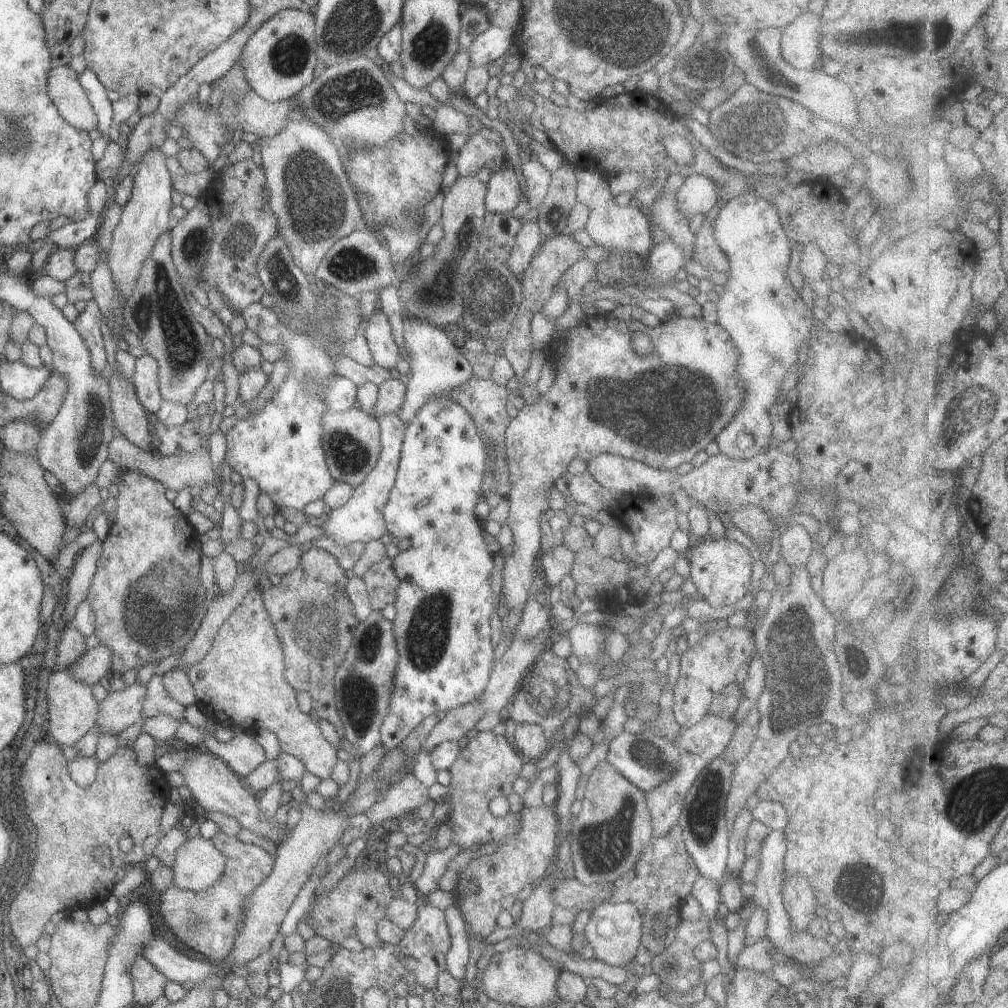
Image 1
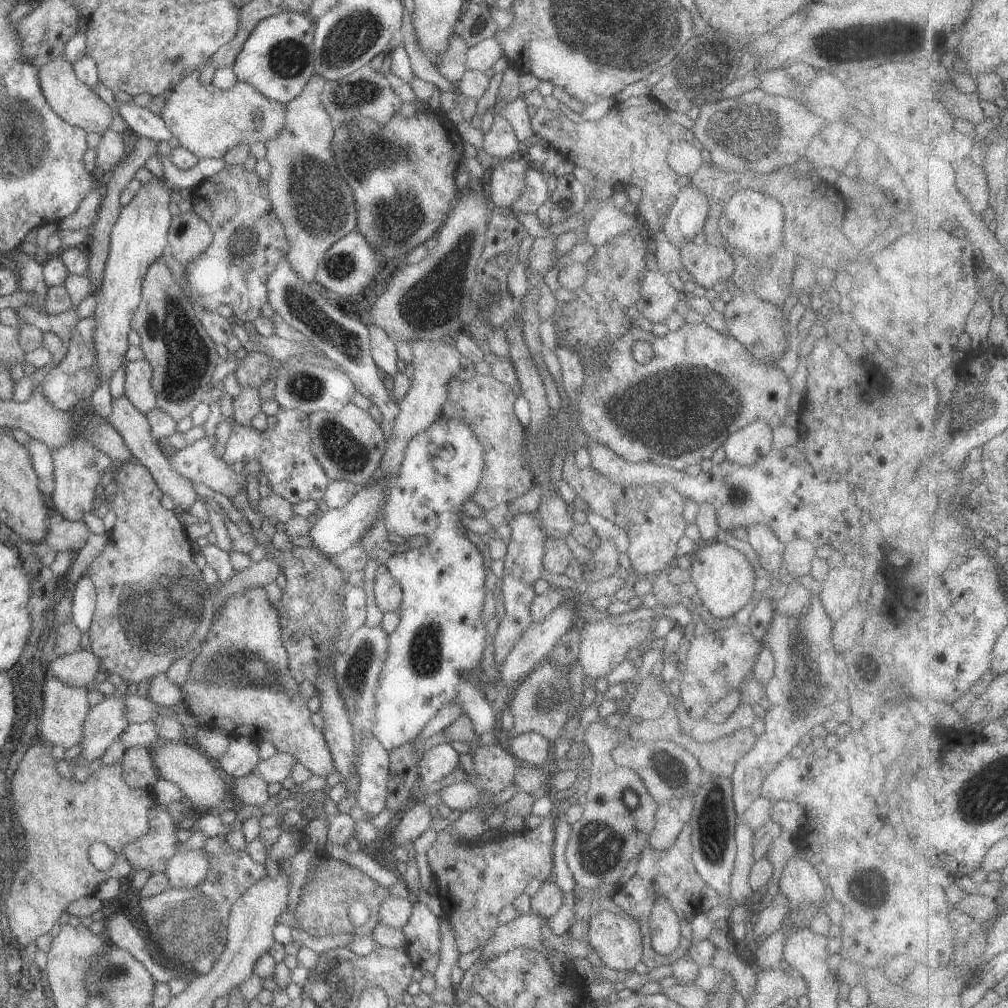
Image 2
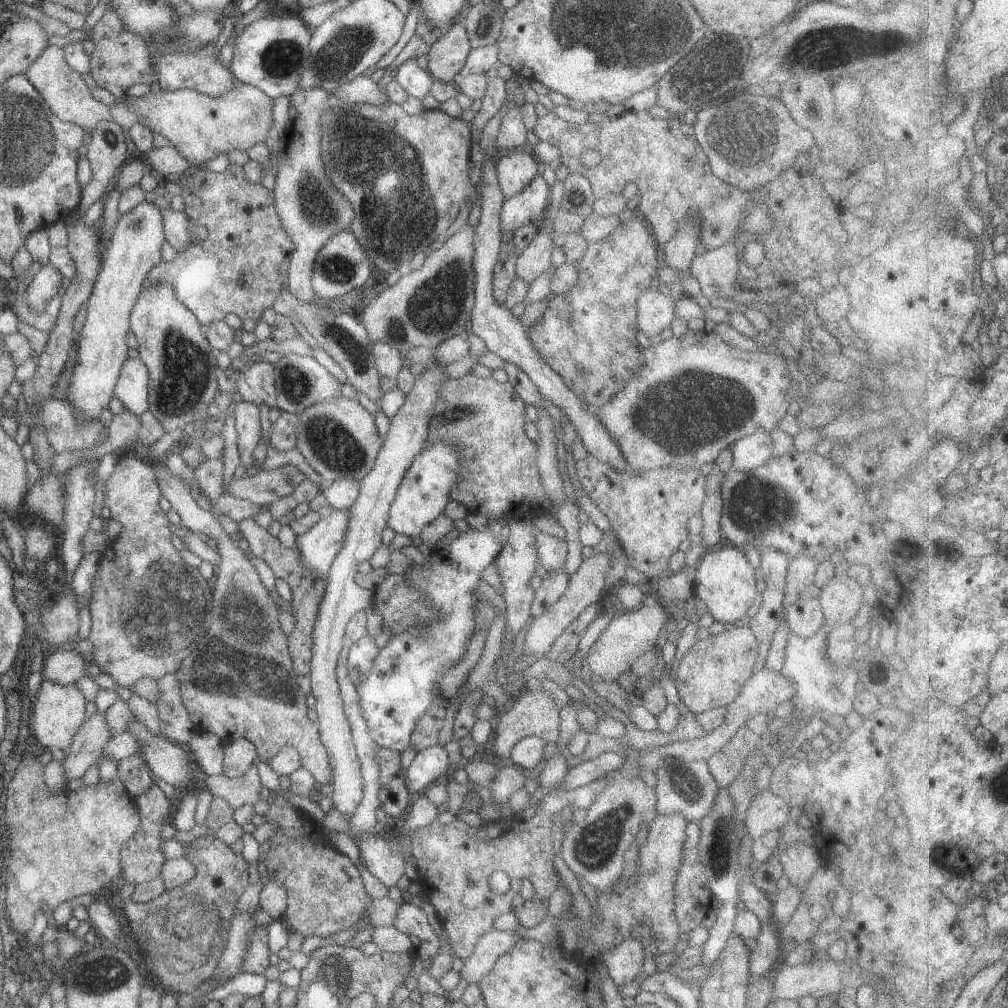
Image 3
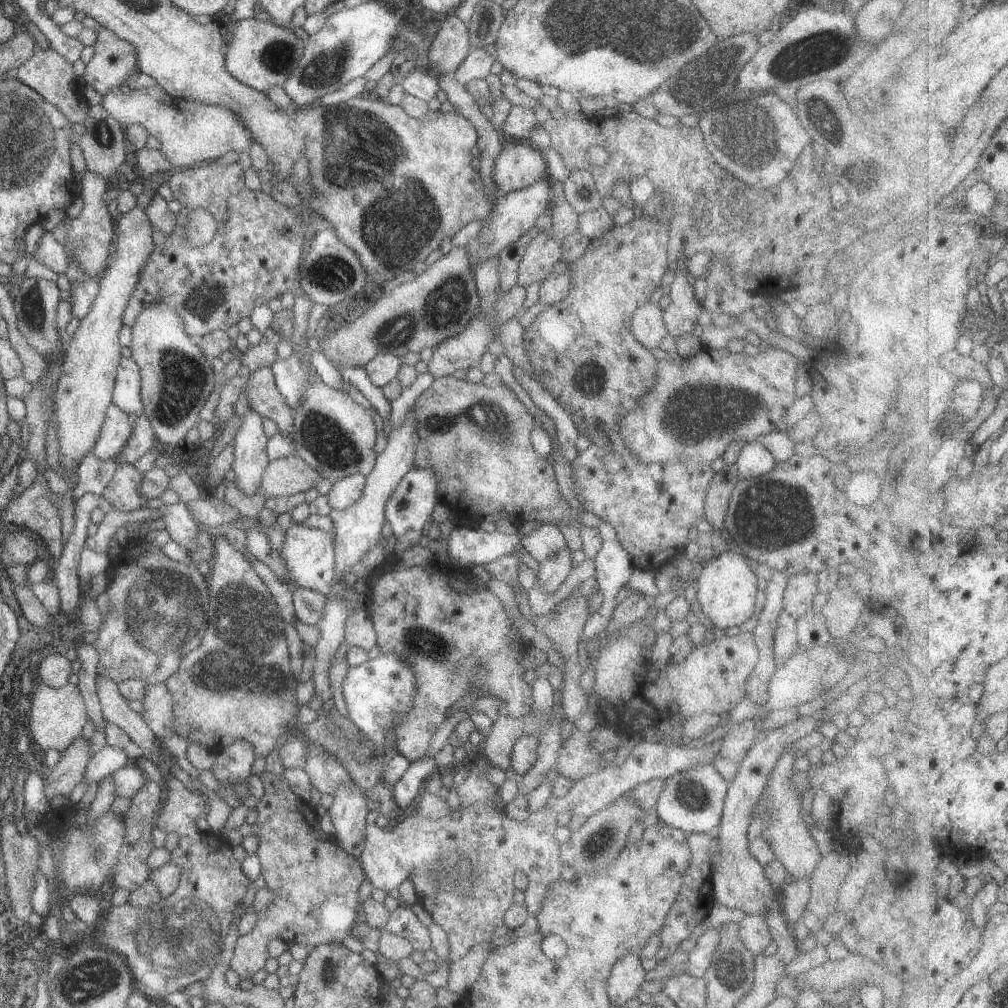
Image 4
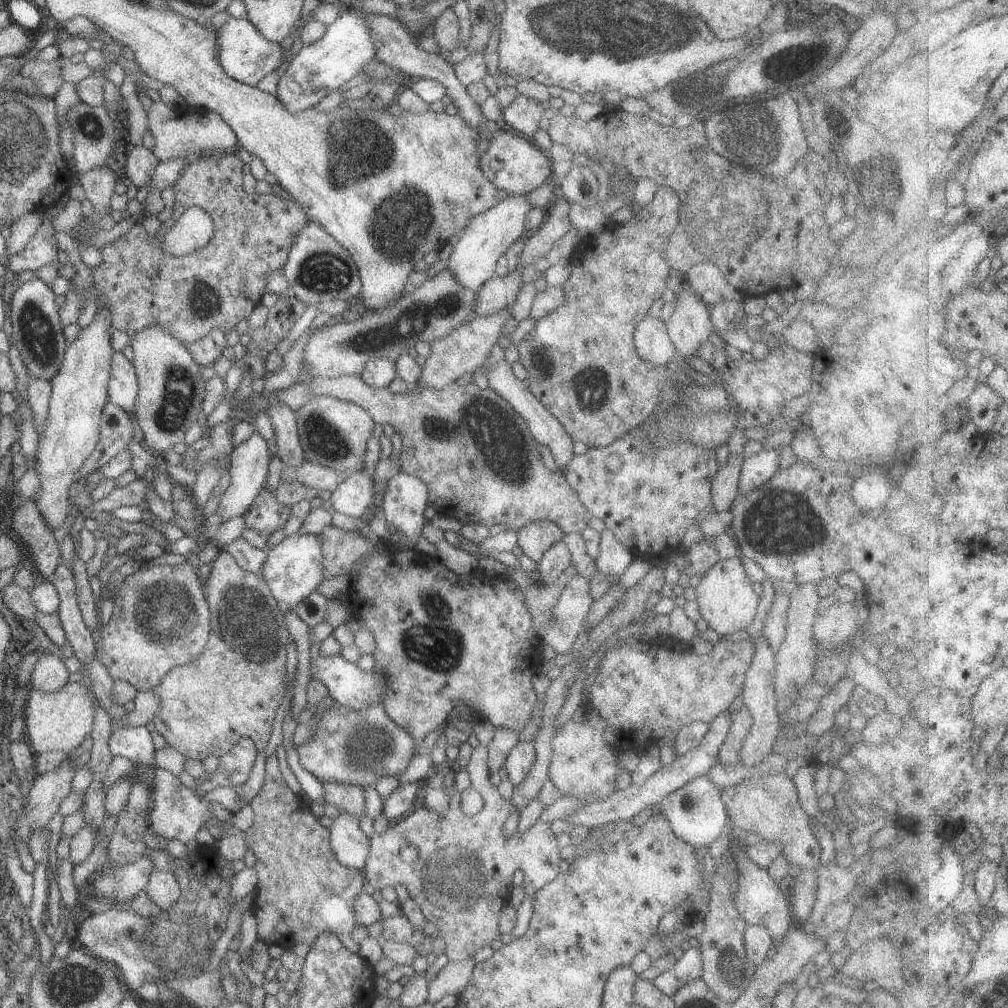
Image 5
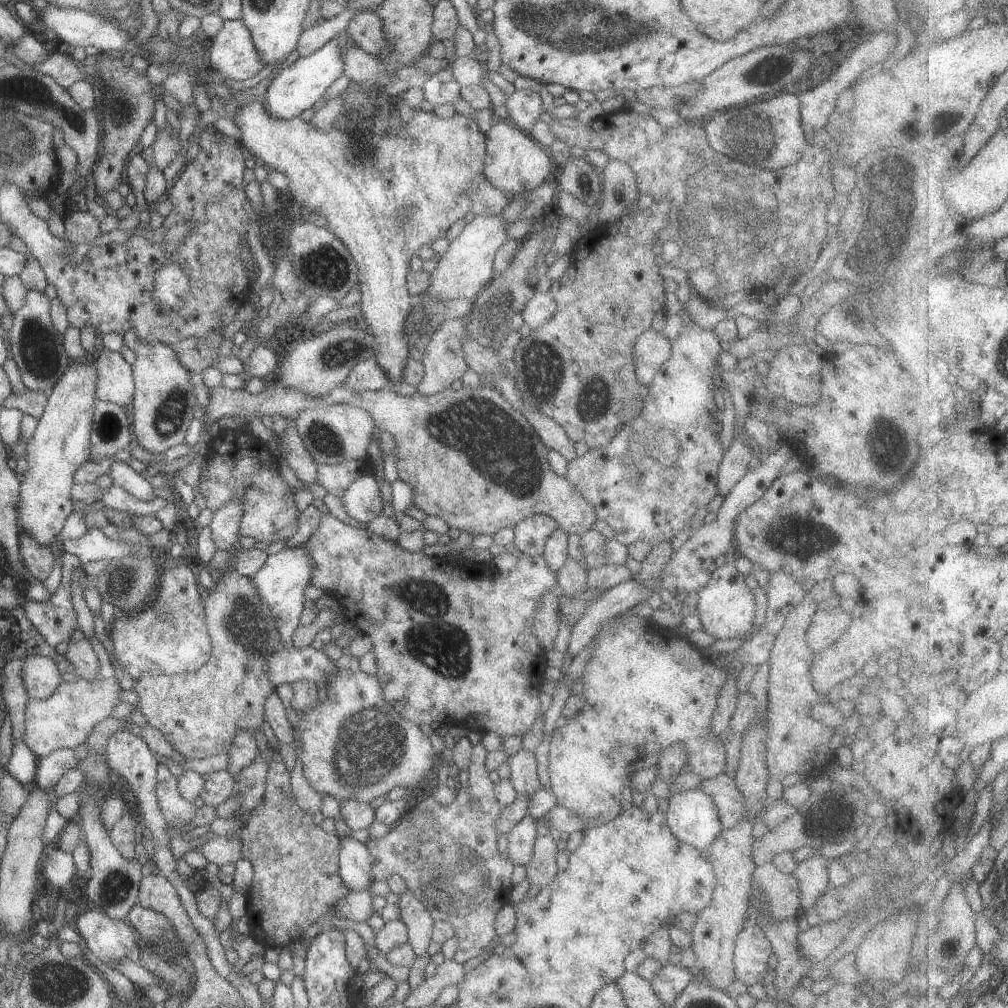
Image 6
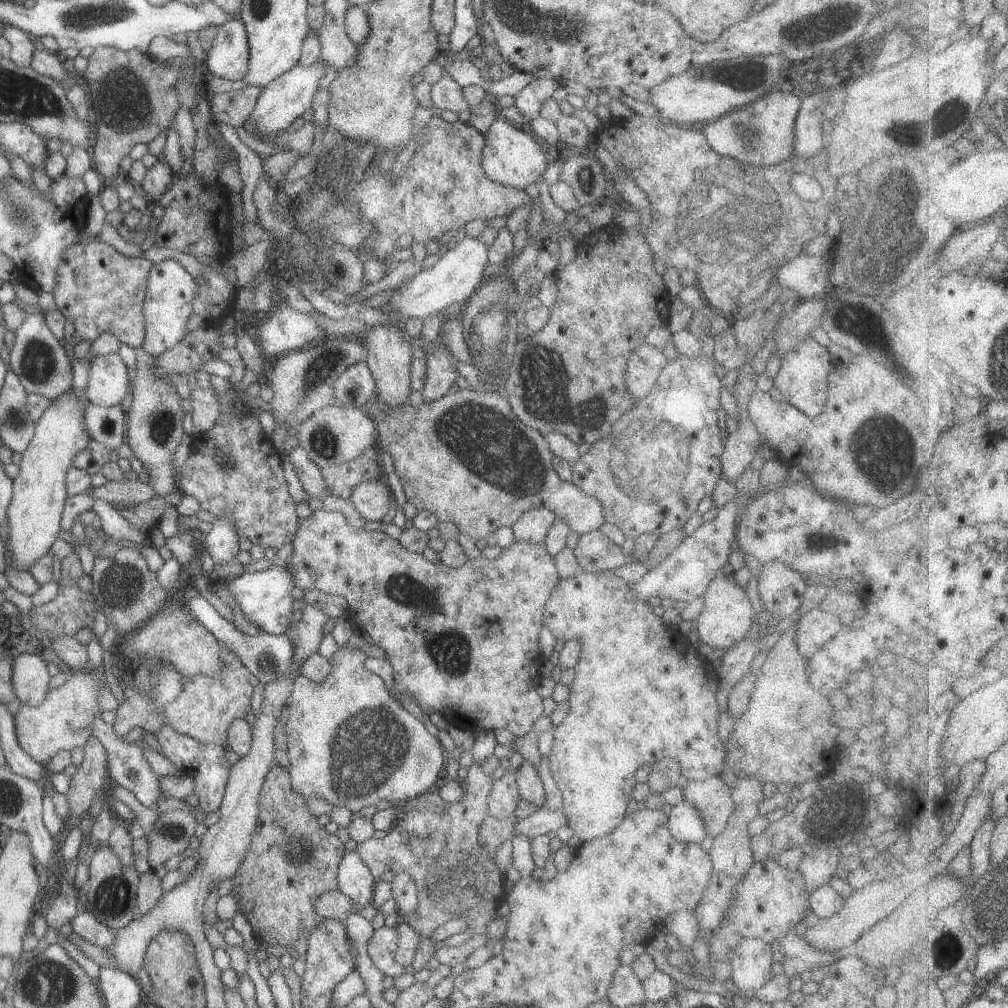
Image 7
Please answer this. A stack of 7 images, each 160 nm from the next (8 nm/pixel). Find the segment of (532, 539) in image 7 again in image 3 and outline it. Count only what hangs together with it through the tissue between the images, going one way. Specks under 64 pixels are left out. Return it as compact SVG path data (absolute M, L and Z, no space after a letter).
M536 530L533 537L533 546L539 566L542 566L548 572L557 570L559 567L562 568L568 551L564 539Z

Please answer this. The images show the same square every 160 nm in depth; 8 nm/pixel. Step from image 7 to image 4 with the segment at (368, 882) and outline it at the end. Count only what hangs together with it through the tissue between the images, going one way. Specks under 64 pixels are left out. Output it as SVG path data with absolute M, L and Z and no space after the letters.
M351 782L336 786L332 798L332 804L326 810L331 833L338 847L357 859L364 847L365 815L368 812L364 796Z

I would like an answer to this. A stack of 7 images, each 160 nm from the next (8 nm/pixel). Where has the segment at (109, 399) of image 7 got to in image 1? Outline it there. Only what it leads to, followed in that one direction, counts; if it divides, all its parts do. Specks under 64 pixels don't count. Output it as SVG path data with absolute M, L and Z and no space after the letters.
M147 353L134 359L134 371L130 378L137 402L148 412L154 413L162 401L158 391L157 365Z

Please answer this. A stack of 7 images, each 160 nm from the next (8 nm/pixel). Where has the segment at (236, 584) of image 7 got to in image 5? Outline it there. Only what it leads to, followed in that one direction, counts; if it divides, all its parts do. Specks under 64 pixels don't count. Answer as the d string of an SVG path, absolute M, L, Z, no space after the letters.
M301 532L283 537L279 544L266 551L259 576L265 581L281 614L293 611L298 602L301 602L310 592L316 590L316 586L324 578L320 563L321 557L320 540L316 535Z

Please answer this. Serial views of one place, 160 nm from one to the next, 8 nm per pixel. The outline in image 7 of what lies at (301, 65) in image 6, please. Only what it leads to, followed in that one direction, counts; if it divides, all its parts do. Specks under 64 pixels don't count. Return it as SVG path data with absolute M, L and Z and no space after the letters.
M317 60L309 66L296 64L281 76L274 78L261 89L243 128L254 134L259 140L269 141L269 137L272 137L277 131L289 127L297 116L301 116L307 108L310 108L311 96L319 89L317 81L325 75L327 69L327 65L321 60Z

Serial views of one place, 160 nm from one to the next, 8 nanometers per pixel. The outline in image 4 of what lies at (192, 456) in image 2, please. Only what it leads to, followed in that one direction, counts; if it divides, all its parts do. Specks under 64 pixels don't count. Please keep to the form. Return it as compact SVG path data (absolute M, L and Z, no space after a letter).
M296 454L269 461L260 478L256 493L265 498L304 493L322 479L322 476Z

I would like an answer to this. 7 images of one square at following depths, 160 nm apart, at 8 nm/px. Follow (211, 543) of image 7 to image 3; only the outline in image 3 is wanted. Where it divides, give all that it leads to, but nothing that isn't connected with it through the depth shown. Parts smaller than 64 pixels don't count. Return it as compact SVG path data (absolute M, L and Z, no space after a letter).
M241 400L232 407L234 429L236 432L236 447L241 466L246 469L253 465L253 448L259 442L261 431L259 427L259 409L255 404Z

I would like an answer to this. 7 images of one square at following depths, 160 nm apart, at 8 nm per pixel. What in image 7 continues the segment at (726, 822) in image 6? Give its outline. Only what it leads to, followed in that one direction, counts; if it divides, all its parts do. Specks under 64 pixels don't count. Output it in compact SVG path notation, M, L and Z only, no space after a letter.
M713 775L702 781L682 781L680 790L682 800L694 806L700 816L706 836L719 834L734 807L731 789L721 777Z

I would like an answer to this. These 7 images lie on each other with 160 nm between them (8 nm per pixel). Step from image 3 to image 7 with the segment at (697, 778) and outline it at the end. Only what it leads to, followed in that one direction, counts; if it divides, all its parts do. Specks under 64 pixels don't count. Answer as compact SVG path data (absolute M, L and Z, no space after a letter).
M687 801L671 806L665 825L669 834L679 842L699 844L707 837L700 816Z

